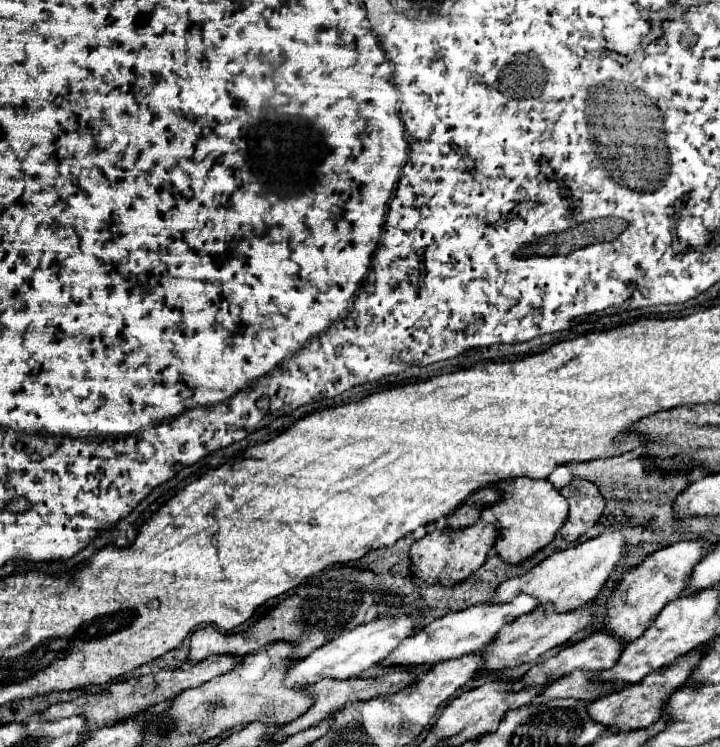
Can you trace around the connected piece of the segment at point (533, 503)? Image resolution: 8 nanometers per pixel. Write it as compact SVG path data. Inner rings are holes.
M514 478L496 484L502 500L494 506L482 510L482 520L494 524L498 530L498 540L494 544L498 556L508 564L522 564L532 558L538 550L548 546L568 516L568 502L548 480Z

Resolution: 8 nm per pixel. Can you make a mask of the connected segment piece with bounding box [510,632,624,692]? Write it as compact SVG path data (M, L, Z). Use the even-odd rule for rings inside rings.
M592 634L576 644L570 644L570 646L564 646L556 656L540 662L540 664L534 664L518 682L512 684L512 692L520 692L524 688L530 688L530 686L544 686L548 682L554 682L574 670L584 670L584 672L600 672L600 670L608 670L610 666L616 664L616 658L620 656L620 650L622 650L624 642L620 642L620 638L616 636L610 636L610 634Z

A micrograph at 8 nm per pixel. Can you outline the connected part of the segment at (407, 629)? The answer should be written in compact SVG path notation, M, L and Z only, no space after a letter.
M394 616L394 618L382 618L382 620L372 620L368 624L356 626L350 632L340 634L332 642L316 648L308 658L294 662L294 666L288 668L284 686L310 686L320 682L322 678L332 678L332 680L348 680L348 678L358 678L364 674L368 668L374 664L382 662L404 638L408 638L414 632L414 626L418 628L418 616Z

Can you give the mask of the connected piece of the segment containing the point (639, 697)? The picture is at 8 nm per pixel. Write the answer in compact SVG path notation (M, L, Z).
M694 650L690 654L684 654L684 656L676 658L676 662L672 662L672 666L664 666L664 670L652 672L652 688L644 686L644 684L632 684L632 686L624 686L618 692L612 692L608 696L602 696L602 698L594 700L588 706L590 718L594 722L600 722L600 724L608 726L608 730L640 730L644 726L650 726L650 724L658 722L662 706L666 704L666 700L670 698L670 694L674 690L684 686L684 682L688 680L694 664L700 662L700 654L702 654L700 650Z

